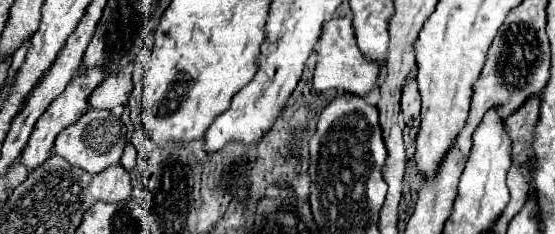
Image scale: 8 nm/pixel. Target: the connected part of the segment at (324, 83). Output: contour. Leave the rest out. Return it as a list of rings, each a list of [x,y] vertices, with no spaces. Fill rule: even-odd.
[[[352,16],[344,18],[332,18],[324,24],[320,42],[318,42],[318,62],[314,70],[314,88],[316,90],[344,90],[344,92],[354,92],[356,96],[368,96],[376,86],[380,78],[380,64],[374,60],[368,60],[358,44],[356,44],[356,34],[352,26]]]

